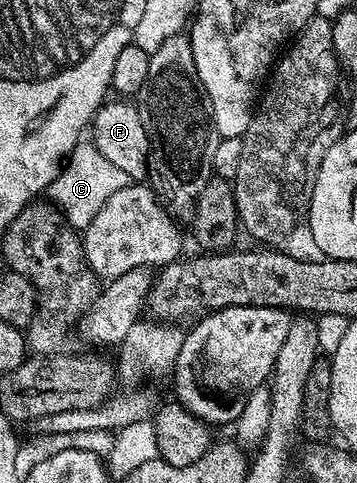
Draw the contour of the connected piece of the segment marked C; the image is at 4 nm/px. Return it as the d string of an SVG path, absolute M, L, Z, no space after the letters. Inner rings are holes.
M87 140L80 141L66 157L64 166L47 189L50 201L61 209L66 223L77 230L84 230L97 212L105 206L114 192L127 187L130 178L119 166L114 166Z

